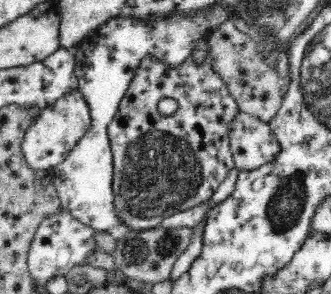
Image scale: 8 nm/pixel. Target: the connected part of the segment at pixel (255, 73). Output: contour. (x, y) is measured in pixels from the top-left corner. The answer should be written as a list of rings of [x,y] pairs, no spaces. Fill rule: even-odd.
[[[226,19],[213,32],[208,56],[210,69],[222,83],[230,96],[238,103],[242,113],[246,113],[269,123],[282,104],[280,93],[282,80],[276,70],[268,67],[260,57],[256,42],[246,32],[238,30],[234,21]]]

